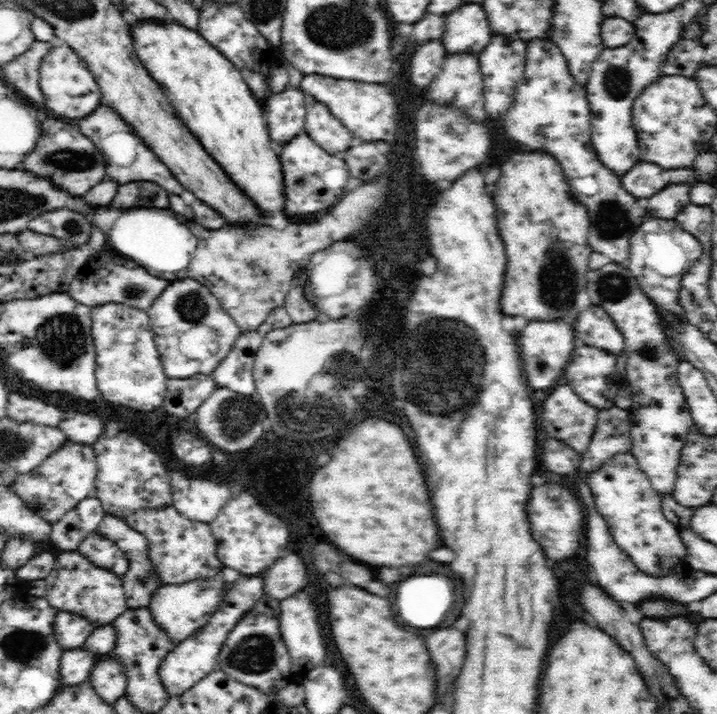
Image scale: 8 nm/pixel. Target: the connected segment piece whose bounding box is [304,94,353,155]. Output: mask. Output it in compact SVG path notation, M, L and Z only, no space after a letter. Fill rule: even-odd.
M304 94L305 123L304 128L312 141L319 144L328 154L341 155L351 147L352 133L313 96Z

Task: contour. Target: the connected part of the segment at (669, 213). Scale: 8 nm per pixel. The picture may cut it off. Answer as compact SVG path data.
M689 184L668 186L662 192L642 201L647 214L660 220L675 220L683 206L690 203Z

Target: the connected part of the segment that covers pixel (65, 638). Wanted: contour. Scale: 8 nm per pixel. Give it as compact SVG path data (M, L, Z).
M66 611L56 613L54 626L56 642L59 642L63 651L80 649L96 629L82 616Z

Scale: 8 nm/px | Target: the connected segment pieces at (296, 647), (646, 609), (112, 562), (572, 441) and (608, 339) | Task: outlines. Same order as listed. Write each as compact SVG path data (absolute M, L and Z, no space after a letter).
M298 592L298 594L282 600L279 604L279 611L279 634L291 659L291 672L300 676L300 672L303 675L313 668L318 668L320 664L324 664L324 660L328 658L326 638L322 632L318 632L320 630L318 612L314 610L306 592Z
M659 596L646 597L638 601L634 608L642 614L643 618L651 618L652 620L668 620L668 616L686 616L695 620L696 628L699 626L698 613L688 609L688 604L680 603L674 599Z
M92 532L77 548L92 567L100 568L122 579L129 572L129 561L116 543Z
M568 385L558 386L558 388L554 388L548 394L548 398L542 404L542 412L540 412L542 422L540 424L542 424L544 432L550 438L561 440L564 444L572 448L572 450L582 455L588 443L591 442L591 438L594 436L595 424L598 422L598 412L598 408L594 408L592 405L580 400L578 395L568 388Z
M592 303L589 309L574 320L573 325L577 342L580 344L604 349L614 356L623 352L625 347L623 334L603 308Z

